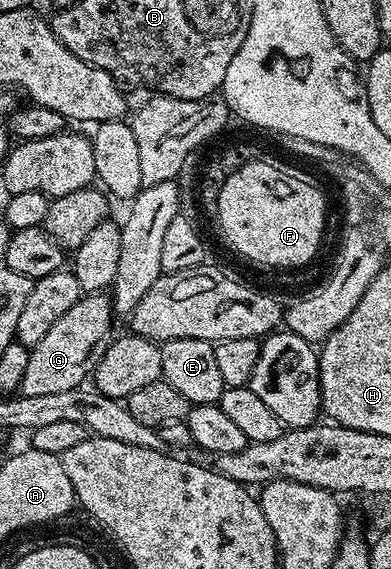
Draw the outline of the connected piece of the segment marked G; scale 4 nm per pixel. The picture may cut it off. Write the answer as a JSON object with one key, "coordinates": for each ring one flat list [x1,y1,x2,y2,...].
{"coordinates":[[83,294,69,308,68,314,59,318,48,329,48,334,44,334,44,338,40,338,40,342,36,342,36,346,30,349,21,395,61,394,64,390,83,387,112,339,110,331,113,330,114,323,114,305,109,295]]}

